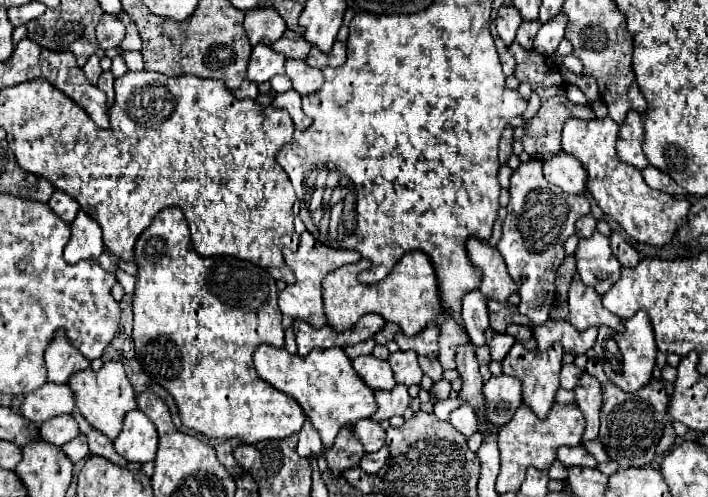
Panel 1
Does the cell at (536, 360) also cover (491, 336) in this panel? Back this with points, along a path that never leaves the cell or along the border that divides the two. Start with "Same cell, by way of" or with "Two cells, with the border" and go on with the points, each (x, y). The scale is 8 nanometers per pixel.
Two cells, with the border (501, 362), (512, 348), (512, 345), (517, 342)

